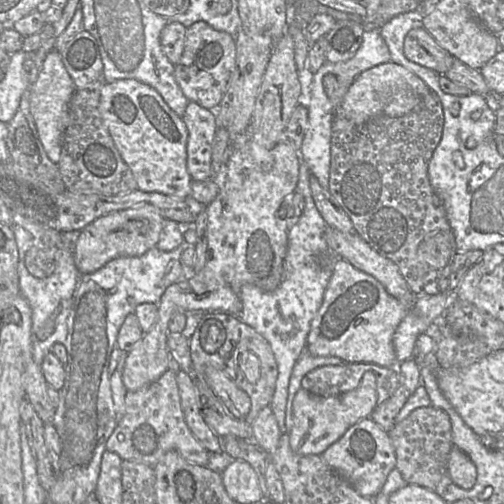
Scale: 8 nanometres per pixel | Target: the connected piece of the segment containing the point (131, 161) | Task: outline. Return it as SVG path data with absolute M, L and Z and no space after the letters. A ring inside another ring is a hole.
M134 79L106 82L99 111L139 190L189 199L193 179L187 169L188 130L155 89Z

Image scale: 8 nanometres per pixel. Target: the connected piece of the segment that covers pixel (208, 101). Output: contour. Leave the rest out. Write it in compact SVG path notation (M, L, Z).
M198 21L186 29L183 53L175 65L174 76L189 101L211 109L220 104L233 73L235 61L235 38L227 32L215 30L204 21Z

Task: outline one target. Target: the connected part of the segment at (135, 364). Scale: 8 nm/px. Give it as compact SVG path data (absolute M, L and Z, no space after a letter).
M248 128L245 133L232 141L230 140L230 153L212 178L219 186L219 193L203 209L207 216L206 264L192 278L171 284L161 296L157 303L158 312L152 328L145 332L141 340L127 353L122 380L129 391L146 387L168 370L171 360L171 351L167 343L168 326L175 313L201 310L225 312L238 317L242 309L240 293L244 285L253 285L265 292L272 292L279 286L283 277L284 259L287 254L288 232L292 226L289 226L278 215L278 210L285 200L285 196L296 190L299 170L299 152L291 145L289 140L284 140L268 150L253 141L248 134Z

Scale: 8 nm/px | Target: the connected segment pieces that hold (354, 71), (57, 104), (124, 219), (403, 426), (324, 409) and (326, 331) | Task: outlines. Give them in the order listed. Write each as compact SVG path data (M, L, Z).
M379 30L365 31L360 47L351 58L336 63L326 62L313 74L310 92L314 92L315 97L327 95L323 94L318 84L318 79L324 79L325 74L356 77L363 71L388 61L391 61L390 51Z
M53 49L46 54L37 79L29 89L29 109L33 116L39 139L49 159L57 163L61 158L62 139L68 124L69 103L77 90L57 50Z
M135 207L102 216L80 231L74 245L73 258L78 270L93 273L111 260L123 256L141 256L156 247L164 218L153 208Z
M434 406L422 407L396 423L388 435L395 450L395 469L400 472L403 480L408 484L435 490L441 479L447 475L447 463L454 447L449 415Z
M366 372L359 386L338 396L323 397L307 390L299 390L293 399L290 417L286 416L285 427L291 450L299 455L322 453L345 432L362 419L370 418L377 404L376 377Z
M338 259L323 302L311 322L305 350L313 356L335 356L346 363L397 368L393 337L408 313L409 310L391 296L376 278Z

